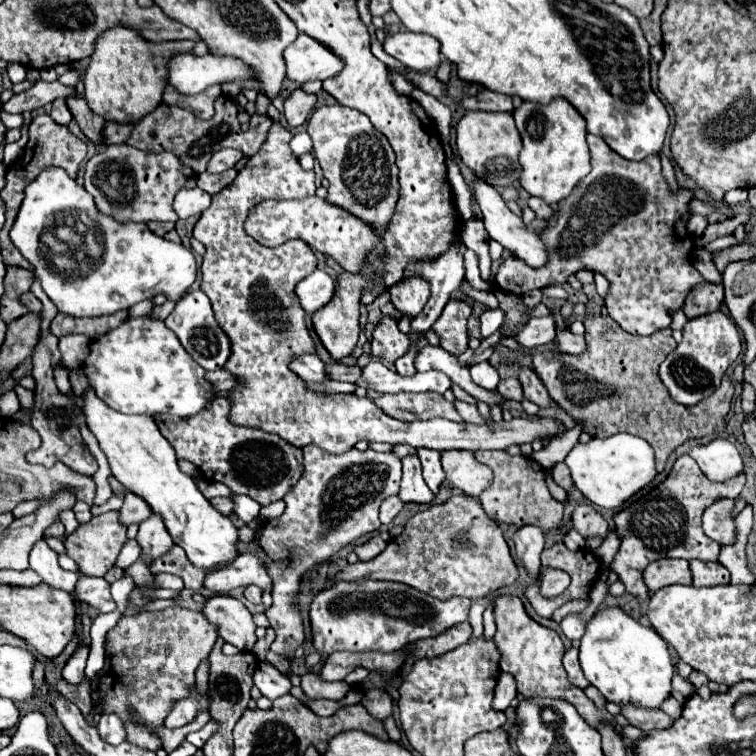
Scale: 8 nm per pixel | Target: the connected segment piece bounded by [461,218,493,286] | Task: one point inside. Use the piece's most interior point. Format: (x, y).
(474, 236)

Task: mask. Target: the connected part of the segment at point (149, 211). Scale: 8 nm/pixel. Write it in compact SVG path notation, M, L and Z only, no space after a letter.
M127 144L107 146L87 160L85 166L85 190L95 198L103 214L111 214L121 222L177 222L173 198L179 188L193 188L193 178L197 178L197 174L183 166L175 154L149 154Z

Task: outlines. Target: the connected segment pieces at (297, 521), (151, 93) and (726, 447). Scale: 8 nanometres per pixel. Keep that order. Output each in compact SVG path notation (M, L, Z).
M305 446L303 452L305 470L283 498L285 512L265 522L255 532L253 542L239 542L241 554L251 552L259 556L273 578L273 606L267 610L267 618L277 634L271 650L281 656L293 656L305 638L301 614L295 606L301 576L359 536L379 530L379 506L385 498L399 492L401 482L401 458L395 452L381 454L375 450L361 452L351 448L343 454L331 454L319 446Z
M107 30L107 34L99 36L95 44L95 52L91 56L91 64L83 76L85 84L85 100L95 114L101 114L107 122L123 122L137 124L141 118L151 114L159 104L163 90L169 78L169 58L173 54L189 52L195 42L143 42L143 38L135 38L131 30Z
M713 440L707 446L695 446L689 456L711 482L725 482L743 474L743 460L737 448L727 440Z

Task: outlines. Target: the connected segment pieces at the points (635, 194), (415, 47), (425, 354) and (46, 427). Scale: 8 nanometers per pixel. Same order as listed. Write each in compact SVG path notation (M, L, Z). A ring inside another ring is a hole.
M587 134L587 144L591 150L591 172L583 178L569 198L559 202L557 212L547 222L547 228L541 232L543 242L551 250L551 258L547 266L535 270L523 264L519 258L509 256L499 266L495 276L495 284L503 292L525 296L531 290L545 288L549 284L563 284L571 274L581 268L591 268L593 272L601 272L609 280L609 292L605 299L605 307L609 316L629 334L651 336L657 330L663 330L671 324L671 314L683 308L683 302L691 288L703 284L703 276L693 268L693 250L695 238L687 230L687 222L691 220L689 202L693 200L693 192L687 188L671 190L667 180L661 174L659 156L647 156L641 162L631 162L619 158L603 138L595 134Z
M415 32L385 34L383 50L395 60L399 60L403 66L417 72L427 72L441 64L439 44L435 42L435 38L427 34Z
M425 346L419 350L419 354L415 356L415 368L417 372L429 372L429 370L439 370L443 374L447 374L453 382L457 382L463 390L471 392L471 396L475 400L483 400L487 404L499 404L499 400L503 400L501 394L497 392L489 392L485 388L479 388L471 376L469 370L463 368L459 364L459 360L447 352L441 350L441 346Z
M39 280L33 282L31 292L41 300L43 304L43 334L39 340L39 346L35 348L33 354L33 378L35 378L35 406L31 412L31 426L39 432L43 444L39 450L29 452L27 460L31 464L41 464L41 466L53 466L53 462L65 462L71 470L77 470L79 474L87 474L93 476L97 472L97 460L93 458L93 454L89 452L87 444L83 442L81 434L79 434L79 422L77 422L77 412L75 406L71 404L71 400L67 396L63 396L57 386L55 386L55 378L53 378L53 368L61 362L61 354L57 348L57 338L49 332L49 324L51 320L57 316L57 306L47 298L47 294L41 290Z

